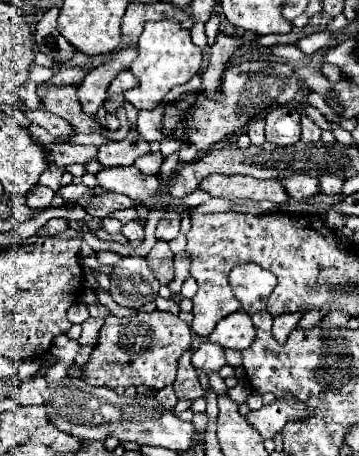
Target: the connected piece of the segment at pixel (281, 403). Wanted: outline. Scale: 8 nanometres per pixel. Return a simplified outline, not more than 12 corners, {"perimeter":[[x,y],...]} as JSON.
{"perimeter":[[290,396],[248,412],[246,420],[264,440],[286,422],[306,414]]}

